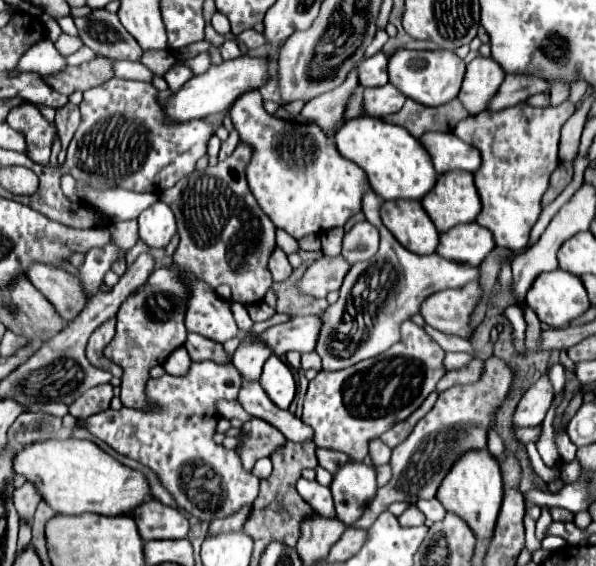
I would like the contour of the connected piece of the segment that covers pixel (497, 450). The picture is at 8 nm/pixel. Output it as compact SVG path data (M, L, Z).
M493 428L488 431L487 449L498 460L502 458L504 445L501 438Z

